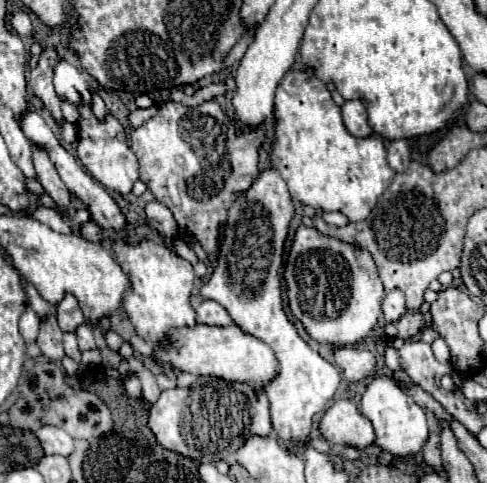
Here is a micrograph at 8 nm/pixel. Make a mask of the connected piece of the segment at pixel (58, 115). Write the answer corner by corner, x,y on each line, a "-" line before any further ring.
44,49
36,63
36,67
30,71
30,85
36,97
44,101
44,105
50,109
52,117
59,122
64,122
59,98
53,85
54,67
58,65
60,55
52,49

